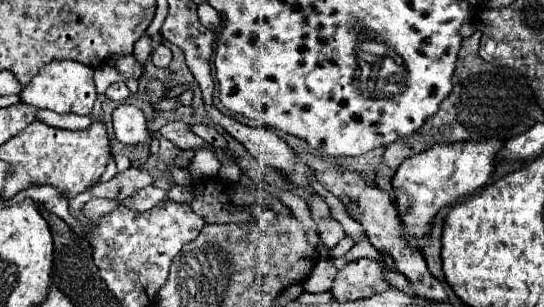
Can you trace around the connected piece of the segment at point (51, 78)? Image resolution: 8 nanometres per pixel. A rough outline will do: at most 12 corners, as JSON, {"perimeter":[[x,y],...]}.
{"perimeter":[[49,62],[21,102],[87,116],[97,98],[93,68]]}

